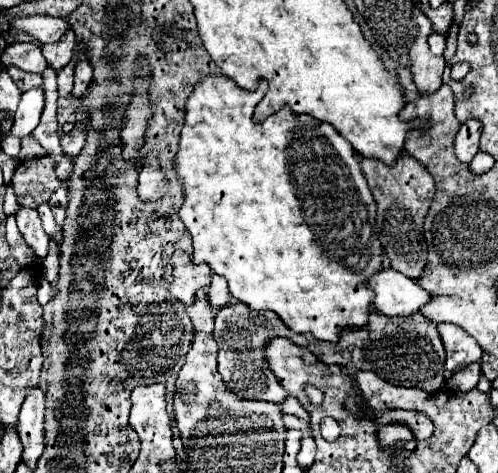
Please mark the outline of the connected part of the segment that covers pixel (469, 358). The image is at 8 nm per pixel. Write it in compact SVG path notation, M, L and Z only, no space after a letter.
M446 322L436 324L436 328L438 328L444 348L446 348L446 370L452 372L452 370L464 368L466 364L480 360L482 348L470 334L462 332L458 326L446 324Z

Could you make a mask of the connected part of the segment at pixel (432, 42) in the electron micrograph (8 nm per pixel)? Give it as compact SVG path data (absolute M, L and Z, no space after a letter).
M434 32L434 34L430 34L430 38L428 38L428 46L430 46L432 54L436 54L436 56L442 56L442 54L444 54L446 40Z

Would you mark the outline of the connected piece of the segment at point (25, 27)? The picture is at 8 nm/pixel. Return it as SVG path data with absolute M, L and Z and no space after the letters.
M16 16L10 20L12 30L22 30L30 34L32 38L40 42L50 42L50 40L60 40L62 34L66 32L68 22L56 16Z

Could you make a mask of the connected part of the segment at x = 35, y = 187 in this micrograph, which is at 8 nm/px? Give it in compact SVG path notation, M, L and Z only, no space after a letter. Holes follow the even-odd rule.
M48 157L38 158L38 162L22 160L14 170L12 186L18 196L18 204L26 208L38 208L48 202L52 192L58 188L58 176L55 174L55 163ZM46 172L46 180L44 174Z

